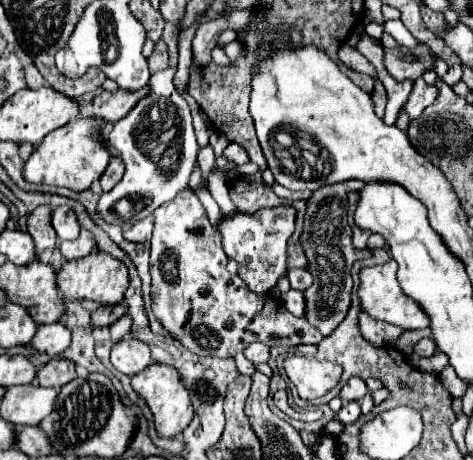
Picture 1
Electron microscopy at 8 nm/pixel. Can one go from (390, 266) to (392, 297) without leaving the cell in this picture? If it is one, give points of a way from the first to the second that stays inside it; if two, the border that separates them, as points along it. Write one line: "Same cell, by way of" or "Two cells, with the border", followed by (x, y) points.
Same cell, by way of (389, 282)

